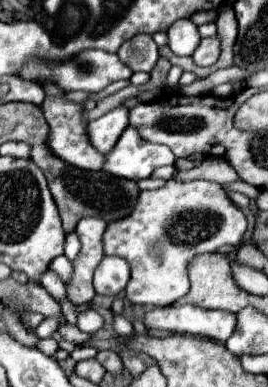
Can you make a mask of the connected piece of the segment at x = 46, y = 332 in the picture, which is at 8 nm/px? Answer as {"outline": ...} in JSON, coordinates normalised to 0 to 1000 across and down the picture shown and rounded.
{"outline":[[[172,822],[142,848],[134,848],[134,868],[149,873],[187,873],[216,848],[216,822]]]}

